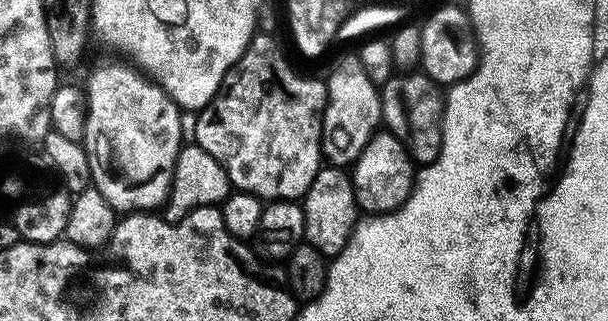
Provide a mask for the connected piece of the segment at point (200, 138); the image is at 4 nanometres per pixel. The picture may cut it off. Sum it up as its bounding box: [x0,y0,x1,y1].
[195,34,328,200]

